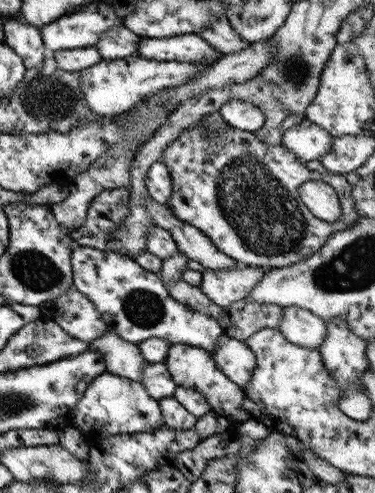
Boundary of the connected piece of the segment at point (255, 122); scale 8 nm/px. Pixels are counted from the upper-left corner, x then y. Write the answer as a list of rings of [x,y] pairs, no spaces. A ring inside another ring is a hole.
[[[230,99],[230,101],[222,104],[217,112],[230,127],[248,133],[258,134],[264,120],[266,120],[258,107],[254,107],[254,104],[249,101],[238,99]]]

